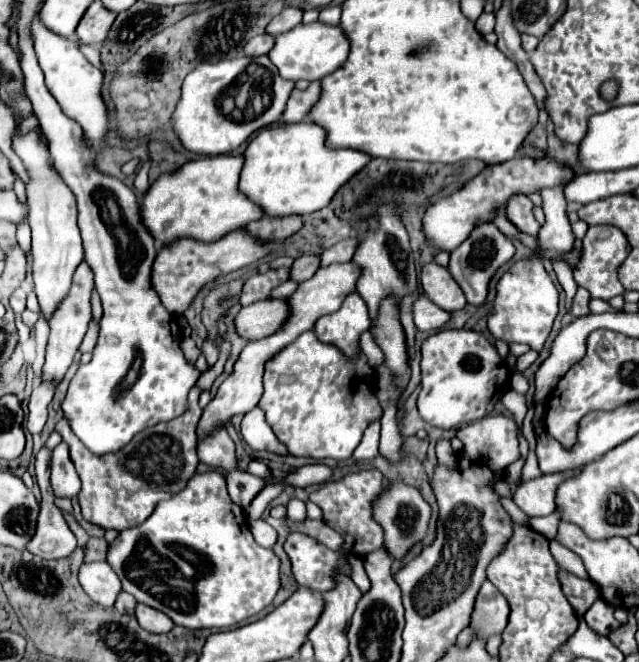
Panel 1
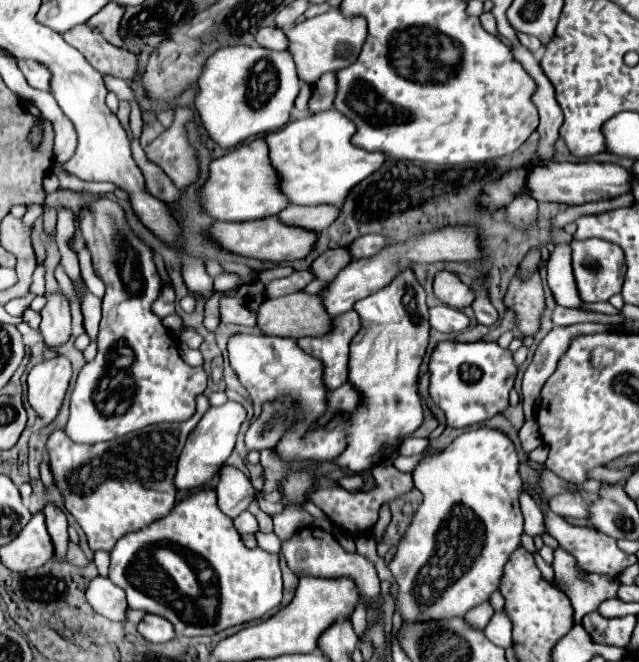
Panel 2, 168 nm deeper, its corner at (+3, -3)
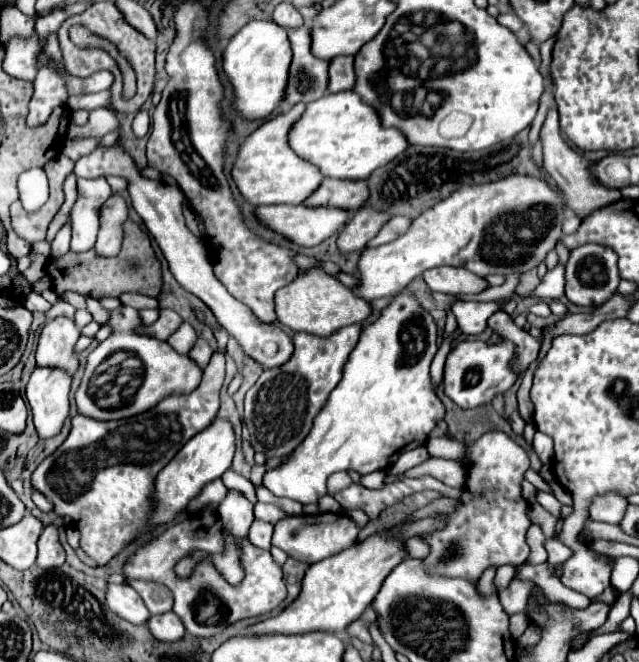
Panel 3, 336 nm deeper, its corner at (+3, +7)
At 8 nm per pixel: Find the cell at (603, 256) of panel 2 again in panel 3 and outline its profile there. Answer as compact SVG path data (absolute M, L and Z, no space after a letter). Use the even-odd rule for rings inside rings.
M585 244L581 248L575 248L569 256L567 268L565 268L565 296L569 302L585 308L595 308L605 304L619 286L619 270L617 270L617 256L611 248L599 246L599 244Z

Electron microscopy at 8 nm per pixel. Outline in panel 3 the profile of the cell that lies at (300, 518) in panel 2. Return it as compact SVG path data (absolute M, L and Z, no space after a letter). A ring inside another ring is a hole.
M227 470L221 480L223 480L223 484L225 484L227 488L239 490L239 492L243 492L251 502L257 502L257 498L255 498L255 486L253 486L247 478L243 478L241 474L237 474L237 472L233 472L233 470Z

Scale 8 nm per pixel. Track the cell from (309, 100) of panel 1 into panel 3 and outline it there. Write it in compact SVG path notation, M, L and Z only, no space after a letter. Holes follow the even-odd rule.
M335 56L329 66L329 92L353 90L353 86L355 86L353 56Z

